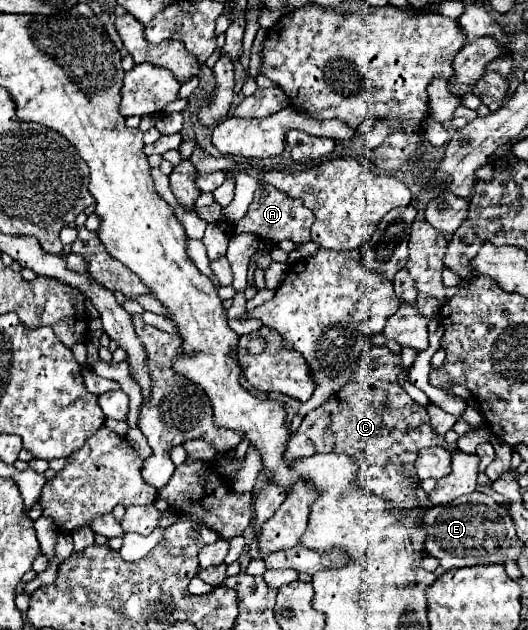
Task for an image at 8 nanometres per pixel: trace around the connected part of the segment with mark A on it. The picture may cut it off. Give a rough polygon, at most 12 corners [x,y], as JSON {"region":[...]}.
{"region":[[260,183],[248,213],[232,223],[278,245],[310,241],[314,213]]}

